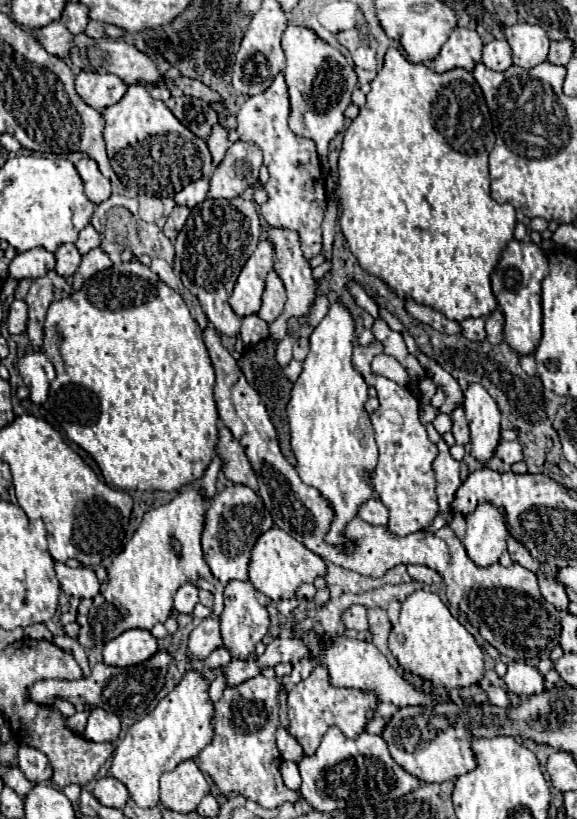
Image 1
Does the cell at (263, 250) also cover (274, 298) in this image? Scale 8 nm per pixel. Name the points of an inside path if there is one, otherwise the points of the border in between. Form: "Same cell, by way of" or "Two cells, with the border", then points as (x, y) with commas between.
Two cells, with the border (257, 314), (258, 310), (260, 310), (261, 308), (261, 297), (265, 290), (265, 277), (268, 275), (268, 272), (270, 272), (270, 270), (274, 270)

